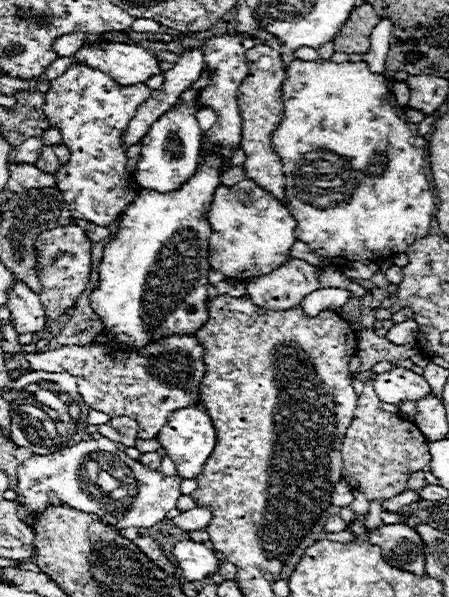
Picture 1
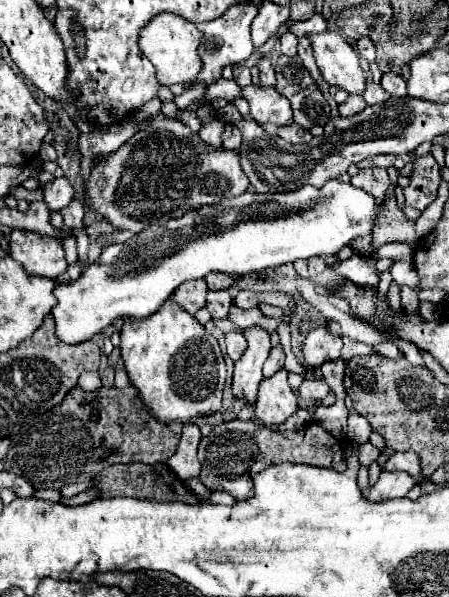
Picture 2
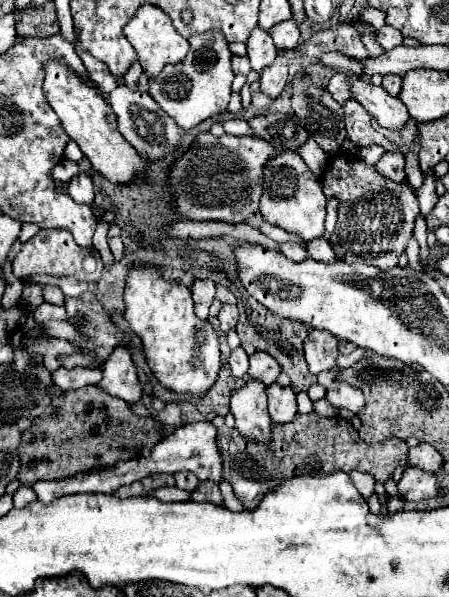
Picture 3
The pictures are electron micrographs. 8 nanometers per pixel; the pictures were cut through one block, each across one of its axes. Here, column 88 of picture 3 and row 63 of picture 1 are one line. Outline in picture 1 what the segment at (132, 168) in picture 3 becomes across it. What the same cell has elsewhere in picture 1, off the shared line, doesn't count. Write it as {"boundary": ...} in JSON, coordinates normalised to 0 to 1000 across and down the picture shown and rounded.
{"boundary":[[[227,70],[169,87],[169,97],[245,127],[272,144],[294,144],[325,137],[334,127],[361,124],[356,97],[307,74],[272,70]]]}

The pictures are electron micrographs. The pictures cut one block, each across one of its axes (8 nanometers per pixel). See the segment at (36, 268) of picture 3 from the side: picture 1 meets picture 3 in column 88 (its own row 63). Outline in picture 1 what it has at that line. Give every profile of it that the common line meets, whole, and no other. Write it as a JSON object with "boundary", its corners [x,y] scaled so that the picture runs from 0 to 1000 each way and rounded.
{"boundary":[[[575,74],[575,77],[566,77],[566,80],[557,80],[548,87],[552,107],[566,107],[584,94],[601,94],[610,107],[597,117],[584,117],[575,111],[557,111],[543,137],[535,141],[535,154],[530,154],[530,184],[535,184],[535,198],[539,198],[539,235],[535,235],[535,248],[548,258],[548,268],[543,268],[539,278],[543,278],[548,298],[566,302],[579,315],[606,322],[606,328],[619,328],[619,335],[637,342],[628,268],[610,255],[606,235],[601,235],[606,231],[606,221],[624,211],[624,201],[628,201],[633,178],[628,178],[628,168],[624,168],[624,154],[628,154],[628,141],[633,141],[637,121],[628,114],[624,87],[615,87],[610,80],[588,77],[588,74]]]}

